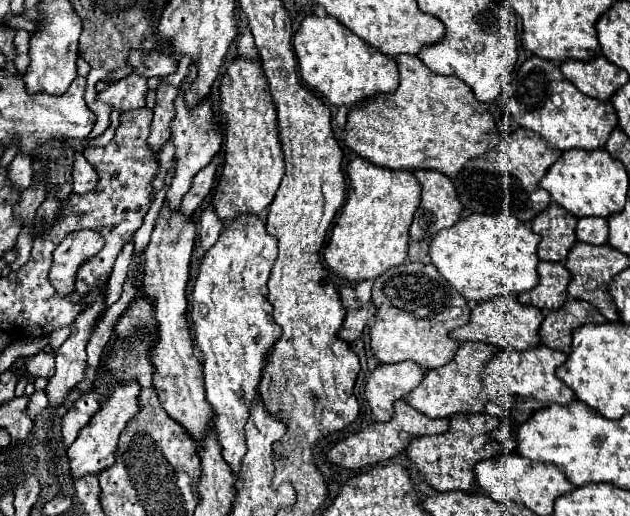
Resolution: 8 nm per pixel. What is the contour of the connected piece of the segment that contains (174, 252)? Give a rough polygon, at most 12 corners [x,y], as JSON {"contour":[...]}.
{"contour":[[159,212],[143,290],[153,386],[199,442],[213,428],[187,322],[191,216]]}

